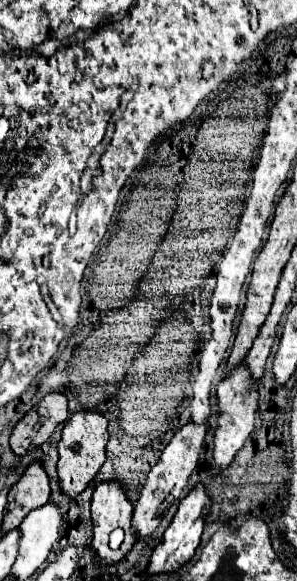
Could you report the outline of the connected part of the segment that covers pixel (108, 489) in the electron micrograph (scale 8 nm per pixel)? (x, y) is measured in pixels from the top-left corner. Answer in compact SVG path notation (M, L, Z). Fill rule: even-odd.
M101 482L97 484L95 492L93 492L93 502L91 502L91 518L93 518L93 540L91 540L91 548L93 552L97 552L97 564L117 564L123 560L123 556L131 550L131 546L137 542L137 534L131 526L131 516L133 516L133 504L129 502L129 498L125 496L125 486L123 482ZM115 528L123 528L125 530L125 542L119 546L119 550L111 550L107 546L109 534Z

